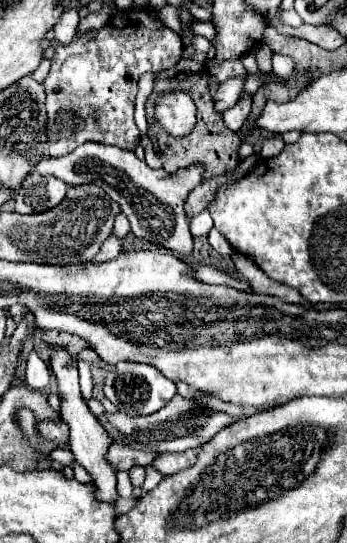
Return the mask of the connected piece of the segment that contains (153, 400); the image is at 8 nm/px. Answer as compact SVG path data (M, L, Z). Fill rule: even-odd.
M121 362L113 370L109 370L105 376L103 388L105 388L105 396L119 408L119 412L129 414L129 416L153 414L153 412L161 410L169 402L169 398L173 398L177 394L175 382L165 378L153 366L143 366L143 364L135 364L135 362Z

